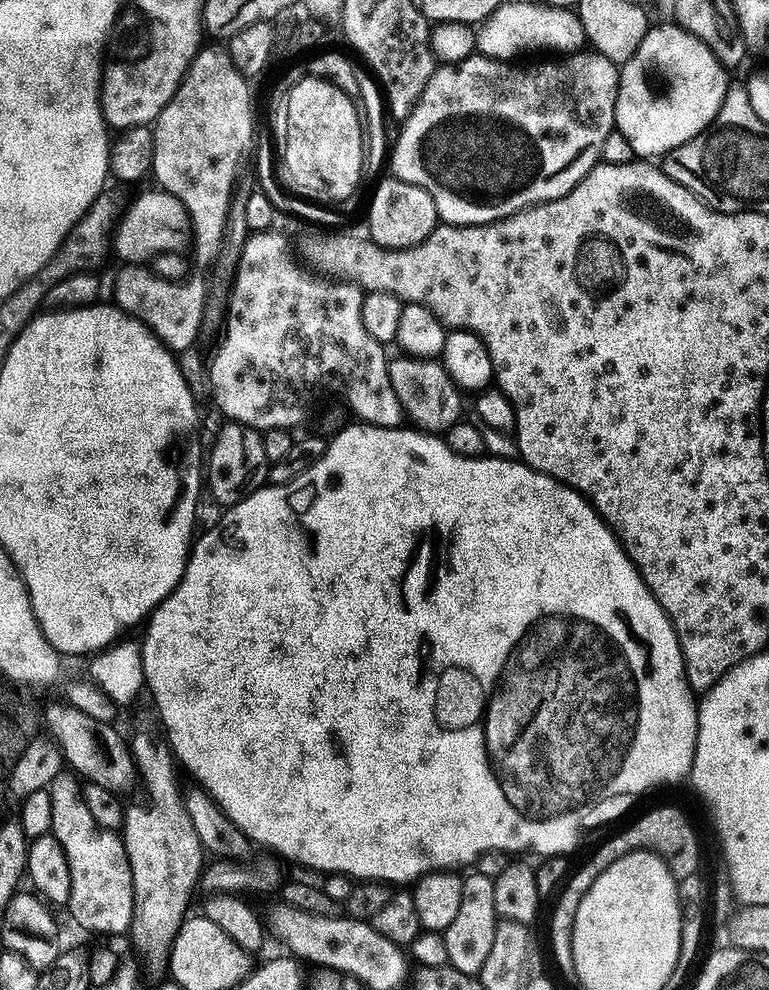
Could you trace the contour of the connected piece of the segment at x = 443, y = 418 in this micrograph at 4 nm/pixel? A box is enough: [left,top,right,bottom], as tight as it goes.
[388,354,460,434]

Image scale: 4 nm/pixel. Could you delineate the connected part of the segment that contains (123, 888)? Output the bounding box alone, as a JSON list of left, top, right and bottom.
[46,771,132,932]

